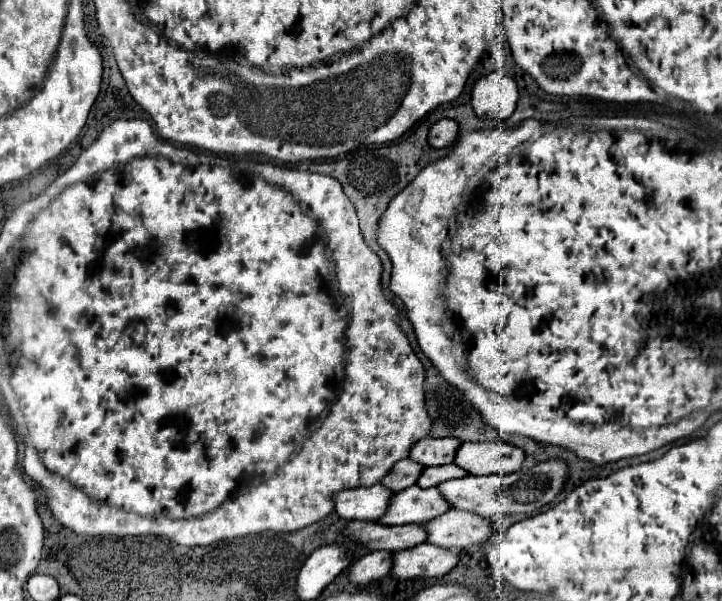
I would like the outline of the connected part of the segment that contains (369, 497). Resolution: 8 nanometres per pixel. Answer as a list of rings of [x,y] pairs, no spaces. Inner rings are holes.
[[[382,483],[372,485],[372,487],[358,487],[358,489],[348,489],[340,491],[334,497],[336,513],[342,519],[366,519],[366,521],[378,521],[392,499],[392,491],[386,489]]]

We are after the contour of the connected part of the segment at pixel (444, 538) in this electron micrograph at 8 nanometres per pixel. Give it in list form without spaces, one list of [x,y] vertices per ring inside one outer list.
[[[450,509],[444,515],[426,523],[428,543],[446,549],[466,549],[474,543],[484,543],[492,537],[494,525],[490,519],[480,517],[472,511]]]

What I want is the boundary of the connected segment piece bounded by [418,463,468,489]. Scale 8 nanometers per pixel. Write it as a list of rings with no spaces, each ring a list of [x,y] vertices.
[[[454,463],[452,465],[440,465],[440,467],[426,467],[422,473],[422,483],[418,479],[418,485],[428,489],[428,487],[436,487],[448,479],[458,479],[458,477],[466,477],[466,475],[468,473]]]

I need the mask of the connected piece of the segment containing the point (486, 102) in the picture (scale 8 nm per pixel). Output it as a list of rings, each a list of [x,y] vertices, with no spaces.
[[[494,71],[482,77],[472,89],[472,109],[478,117],[490,119],[508,119],[518,101],[516,83],[500,71]]]

